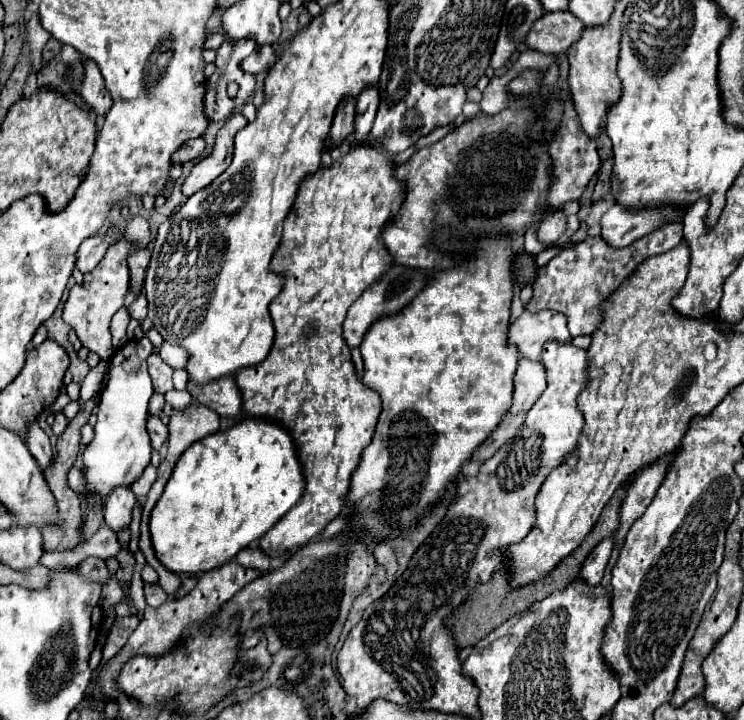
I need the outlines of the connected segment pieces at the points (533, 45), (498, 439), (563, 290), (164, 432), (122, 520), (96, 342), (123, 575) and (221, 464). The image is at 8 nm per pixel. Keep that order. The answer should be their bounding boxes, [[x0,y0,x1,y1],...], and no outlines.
[[526,11,582,53],[472,413,526,461],[524,223,682,337],[146,415,168,451],[104,487,136,533],[64,217,150,359],[118,551,134,579],[150,419,304,575]]

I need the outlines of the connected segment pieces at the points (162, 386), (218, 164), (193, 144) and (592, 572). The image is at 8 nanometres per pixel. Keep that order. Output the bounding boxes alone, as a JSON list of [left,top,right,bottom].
[[148,353,174,393],[182,115,246,197],[172,137,204,163],[580,537,614,585]]

